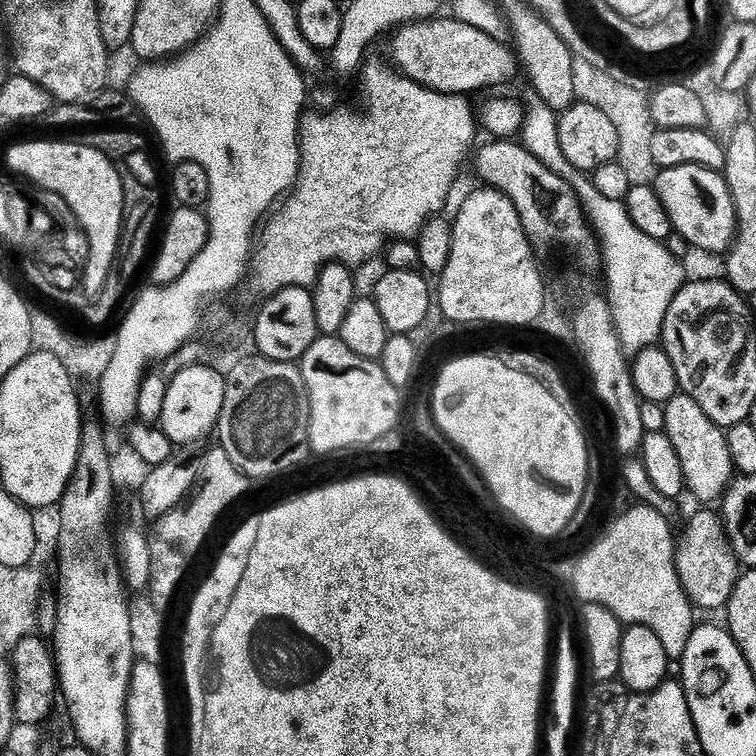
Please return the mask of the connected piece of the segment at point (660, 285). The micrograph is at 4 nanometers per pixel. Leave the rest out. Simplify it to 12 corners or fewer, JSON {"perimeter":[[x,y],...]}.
{"perimeter":[[557,113],[523,147],[570,182],[604,243],[606,299],[628,354],[661,339],[683,263],[562,154]]}

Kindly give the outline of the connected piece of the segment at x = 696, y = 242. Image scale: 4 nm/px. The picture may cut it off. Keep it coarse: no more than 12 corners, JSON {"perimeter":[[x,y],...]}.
{"perimeter":[[666,168],[654,180],[673,229],[724,254],[736,207],[720,172]]}

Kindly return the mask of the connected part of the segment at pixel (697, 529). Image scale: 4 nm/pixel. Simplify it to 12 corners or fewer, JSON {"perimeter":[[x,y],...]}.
{"perimeter":[[700,510],[676,553],[697,609],[732,599],[738,561],[721,513]]}

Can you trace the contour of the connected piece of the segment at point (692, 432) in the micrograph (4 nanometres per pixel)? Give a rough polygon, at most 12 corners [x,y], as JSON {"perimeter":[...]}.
{"perimeter":[[678,394],[663,431],[682,461],[685,489],[712,506],[734,469],[725,429]]}

